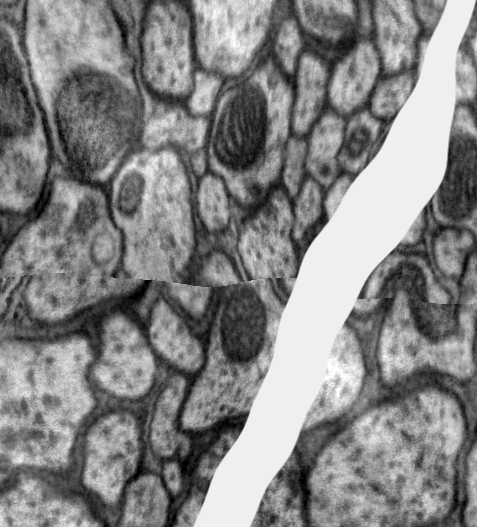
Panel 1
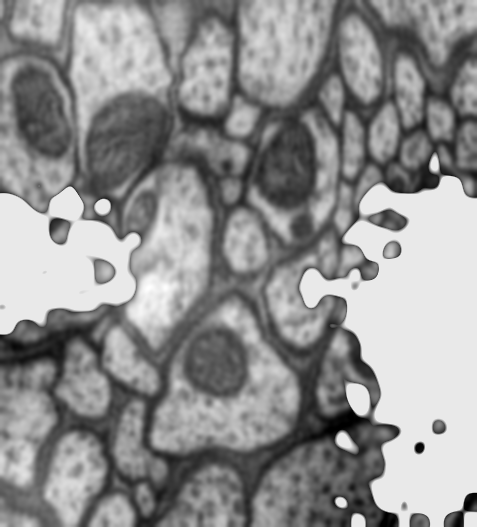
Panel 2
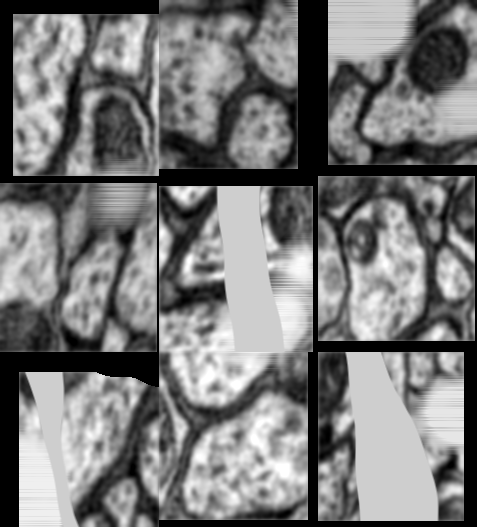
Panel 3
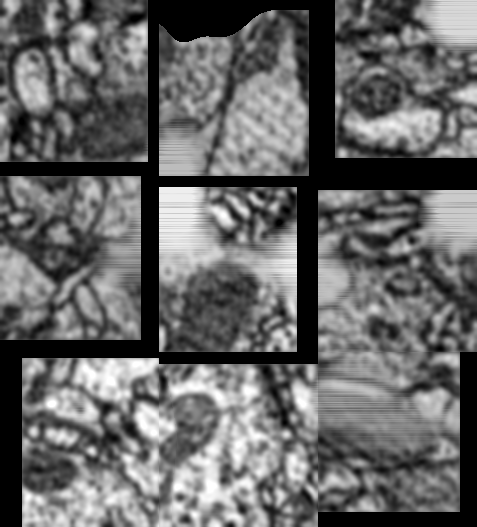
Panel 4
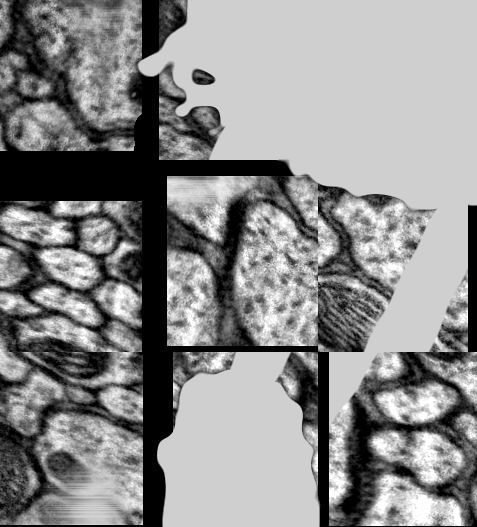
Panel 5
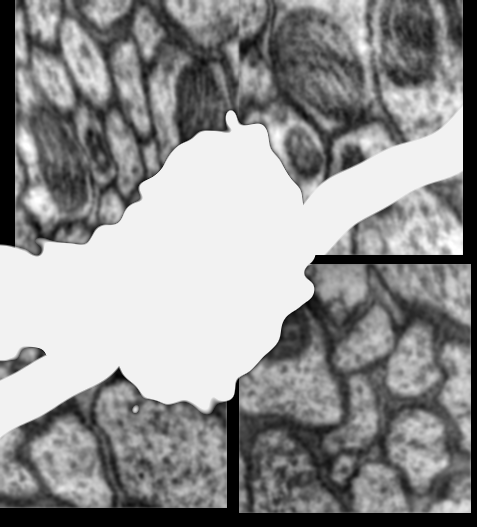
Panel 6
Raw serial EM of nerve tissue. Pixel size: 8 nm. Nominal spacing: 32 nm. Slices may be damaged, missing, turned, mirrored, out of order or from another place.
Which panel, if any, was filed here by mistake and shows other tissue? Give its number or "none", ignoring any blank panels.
4

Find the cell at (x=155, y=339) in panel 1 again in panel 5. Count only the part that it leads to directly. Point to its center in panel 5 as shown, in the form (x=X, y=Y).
(x=413, y=404)

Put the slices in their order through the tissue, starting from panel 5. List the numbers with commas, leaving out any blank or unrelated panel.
5, 1, 6, 2, 3

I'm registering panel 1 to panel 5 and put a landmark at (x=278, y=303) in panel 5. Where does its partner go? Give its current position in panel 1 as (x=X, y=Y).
(x=363, y=468)

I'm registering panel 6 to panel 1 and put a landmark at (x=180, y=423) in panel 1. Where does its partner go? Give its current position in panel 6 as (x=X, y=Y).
(x=343, y=418)

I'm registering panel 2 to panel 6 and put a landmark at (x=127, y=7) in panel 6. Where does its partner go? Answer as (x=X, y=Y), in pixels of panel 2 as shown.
(x=346, y=78)

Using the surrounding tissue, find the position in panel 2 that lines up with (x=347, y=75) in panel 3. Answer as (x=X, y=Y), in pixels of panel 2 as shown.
(x=123, y=396)

